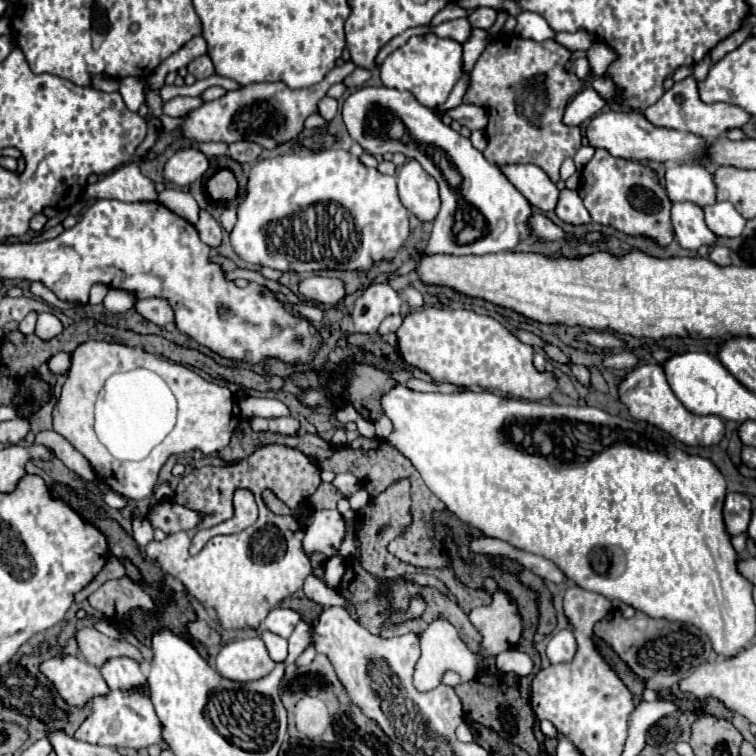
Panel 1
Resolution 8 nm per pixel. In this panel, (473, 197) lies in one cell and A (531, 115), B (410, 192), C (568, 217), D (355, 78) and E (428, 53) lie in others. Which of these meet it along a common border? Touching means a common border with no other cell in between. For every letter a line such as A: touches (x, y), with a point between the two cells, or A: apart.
A: touches (490, 160)
B: touches (436, 182)
C: apart
D: touches (359, 86)
E: touches (408, 92)

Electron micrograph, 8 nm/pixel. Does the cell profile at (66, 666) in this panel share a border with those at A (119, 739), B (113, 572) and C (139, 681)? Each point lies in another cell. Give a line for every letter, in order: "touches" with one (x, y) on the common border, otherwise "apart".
A: touches (99, 695)
B: apart
C: touches (104, 679)

